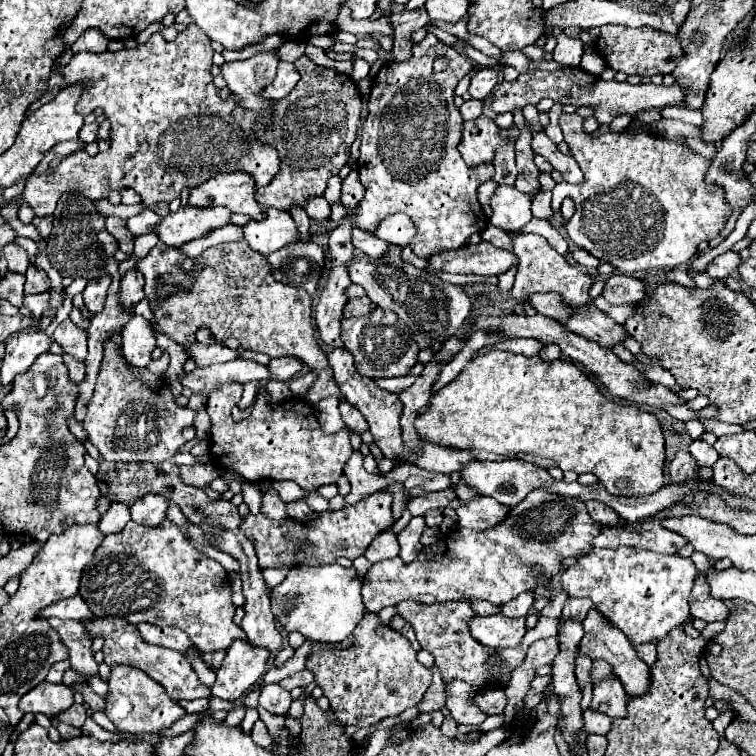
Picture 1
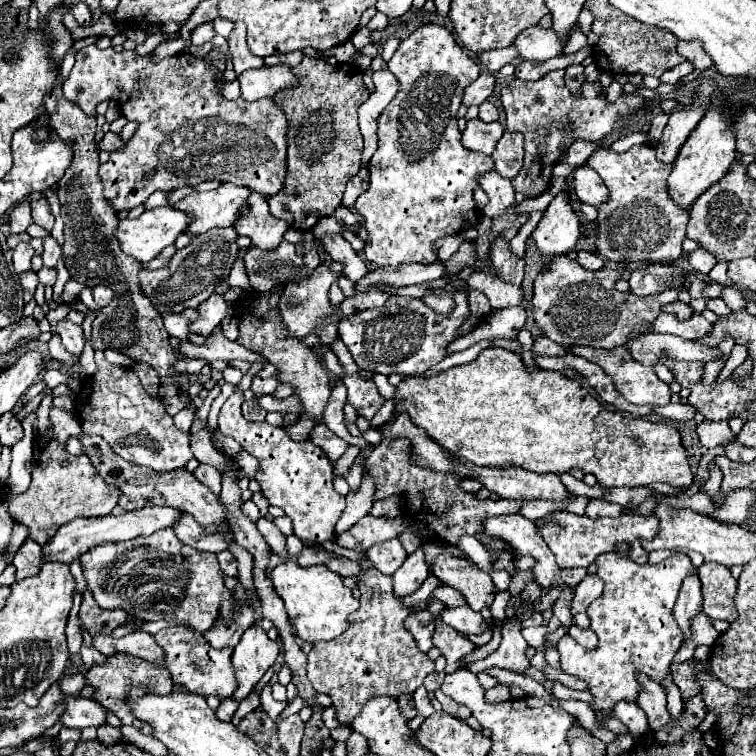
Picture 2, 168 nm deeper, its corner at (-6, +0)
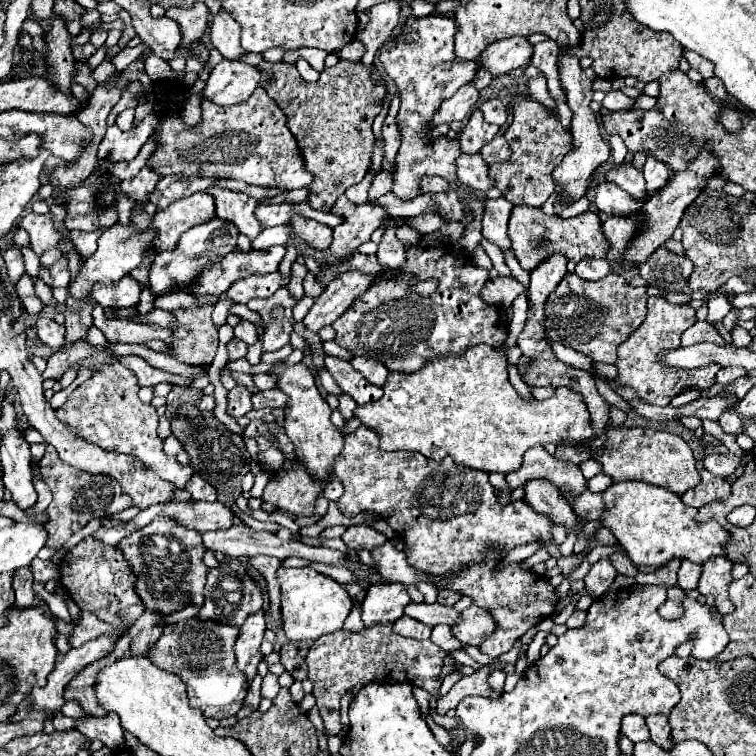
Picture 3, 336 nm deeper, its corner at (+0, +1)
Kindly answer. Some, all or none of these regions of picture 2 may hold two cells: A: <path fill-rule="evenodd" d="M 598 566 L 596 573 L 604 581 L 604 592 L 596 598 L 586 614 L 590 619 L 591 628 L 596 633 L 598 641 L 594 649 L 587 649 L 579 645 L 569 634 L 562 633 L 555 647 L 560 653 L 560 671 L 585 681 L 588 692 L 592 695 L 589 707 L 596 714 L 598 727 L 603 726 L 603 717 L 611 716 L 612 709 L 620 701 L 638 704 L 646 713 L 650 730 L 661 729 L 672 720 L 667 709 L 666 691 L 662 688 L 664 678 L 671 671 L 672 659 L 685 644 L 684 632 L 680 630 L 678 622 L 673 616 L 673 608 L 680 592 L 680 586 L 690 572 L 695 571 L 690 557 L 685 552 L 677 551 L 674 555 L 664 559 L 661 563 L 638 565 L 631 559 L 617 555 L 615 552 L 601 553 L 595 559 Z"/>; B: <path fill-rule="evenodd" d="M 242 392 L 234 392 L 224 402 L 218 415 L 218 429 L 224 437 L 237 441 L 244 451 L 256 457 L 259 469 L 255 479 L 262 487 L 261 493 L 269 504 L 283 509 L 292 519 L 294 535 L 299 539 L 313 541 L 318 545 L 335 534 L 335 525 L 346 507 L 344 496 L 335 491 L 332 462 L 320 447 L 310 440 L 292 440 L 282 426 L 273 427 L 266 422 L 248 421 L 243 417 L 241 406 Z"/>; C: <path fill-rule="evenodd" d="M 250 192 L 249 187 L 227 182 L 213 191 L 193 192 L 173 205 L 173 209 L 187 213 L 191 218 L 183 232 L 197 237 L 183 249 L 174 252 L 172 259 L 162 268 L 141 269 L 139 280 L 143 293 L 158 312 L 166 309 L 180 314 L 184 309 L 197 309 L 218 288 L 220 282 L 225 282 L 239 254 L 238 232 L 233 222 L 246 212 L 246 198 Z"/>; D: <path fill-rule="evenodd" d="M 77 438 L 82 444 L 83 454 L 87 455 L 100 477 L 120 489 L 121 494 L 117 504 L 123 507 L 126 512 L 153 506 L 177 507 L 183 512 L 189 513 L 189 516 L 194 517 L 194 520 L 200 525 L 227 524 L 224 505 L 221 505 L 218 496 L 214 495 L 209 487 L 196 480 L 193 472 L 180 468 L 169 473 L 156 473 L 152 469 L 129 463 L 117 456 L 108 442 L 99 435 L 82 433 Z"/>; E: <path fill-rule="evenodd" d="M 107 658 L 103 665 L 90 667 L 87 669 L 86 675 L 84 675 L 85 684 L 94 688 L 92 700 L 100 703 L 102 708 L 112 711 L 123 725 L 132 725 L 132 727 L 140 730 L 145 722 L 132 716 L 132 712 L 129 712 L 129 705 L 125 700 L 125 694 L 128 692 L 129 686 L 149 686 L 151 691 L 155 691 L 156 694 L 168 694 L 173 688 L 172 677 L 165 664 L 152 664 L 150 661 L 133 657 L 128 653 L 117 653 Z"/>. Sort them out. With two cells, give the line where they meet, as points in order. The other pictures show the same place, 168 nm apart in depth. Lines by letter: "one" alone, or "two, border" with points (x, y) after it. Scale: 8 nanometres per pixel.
A: two, border (661, 686), (642, 674), (638, 678), (639, 693), (636, 702)
B: one
C: two, border (232, 226), (215, 226), (197, 236)
D: one
E: one

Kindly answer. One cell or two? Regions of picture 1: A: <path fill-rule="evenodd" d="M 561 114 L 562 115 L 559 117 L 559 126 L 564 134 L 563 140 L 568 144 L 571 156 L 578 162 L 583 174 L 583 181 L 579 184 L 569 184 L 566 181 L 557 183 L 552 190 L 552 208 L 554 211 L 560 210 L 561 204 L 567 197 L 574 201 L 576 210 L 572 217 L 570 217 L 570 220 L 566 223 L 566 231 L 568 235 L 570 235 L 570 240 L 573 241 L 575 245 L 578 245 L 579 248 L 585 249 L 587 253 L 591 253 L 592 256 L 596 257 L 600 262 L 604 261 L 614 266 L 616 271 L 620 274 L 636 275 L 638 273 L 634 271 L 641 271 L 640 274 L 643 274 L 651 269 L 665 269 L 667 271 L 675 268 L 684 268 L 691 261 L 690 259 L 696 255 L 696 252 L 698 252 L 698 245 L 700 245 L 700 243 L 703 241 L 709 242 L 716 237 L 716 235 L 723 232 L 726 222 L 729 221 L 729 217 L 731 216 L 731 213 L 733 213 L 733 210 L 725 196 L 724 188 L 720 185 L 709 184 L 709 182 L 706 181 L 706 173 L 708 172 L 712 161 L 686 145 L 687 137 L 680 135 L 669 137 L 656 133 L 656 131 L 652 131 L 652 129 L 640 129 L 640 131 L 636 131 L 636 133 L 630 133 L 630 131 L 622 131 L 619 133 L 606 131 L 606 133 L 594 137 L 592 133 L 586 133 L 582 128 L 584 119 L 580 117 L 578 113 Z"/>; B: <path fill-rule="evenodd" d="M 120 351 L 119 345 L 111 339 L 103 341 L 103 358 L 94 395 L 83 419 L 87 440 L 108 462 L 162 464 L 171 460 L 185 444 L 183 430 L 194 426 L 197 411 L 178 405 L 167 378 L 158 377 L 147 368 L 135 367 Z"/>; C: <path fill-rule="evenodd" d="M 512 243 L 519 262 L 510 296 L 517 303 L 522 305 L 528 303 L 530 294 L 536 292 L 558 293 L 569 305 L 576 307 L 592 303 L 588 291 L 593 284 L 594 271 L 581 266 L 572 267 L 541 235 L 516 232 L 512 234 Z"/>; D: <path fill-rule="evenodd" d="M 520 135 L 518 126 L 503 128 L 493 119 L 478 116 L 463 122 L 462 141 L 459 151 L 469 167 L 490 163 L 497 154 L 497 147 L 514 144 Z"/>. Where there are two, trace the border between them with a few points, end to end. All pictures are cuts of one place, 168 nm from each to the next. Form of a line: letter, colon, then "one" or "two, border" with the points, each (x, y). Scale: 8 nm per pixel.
A: one
B: one
C: one
D: one

